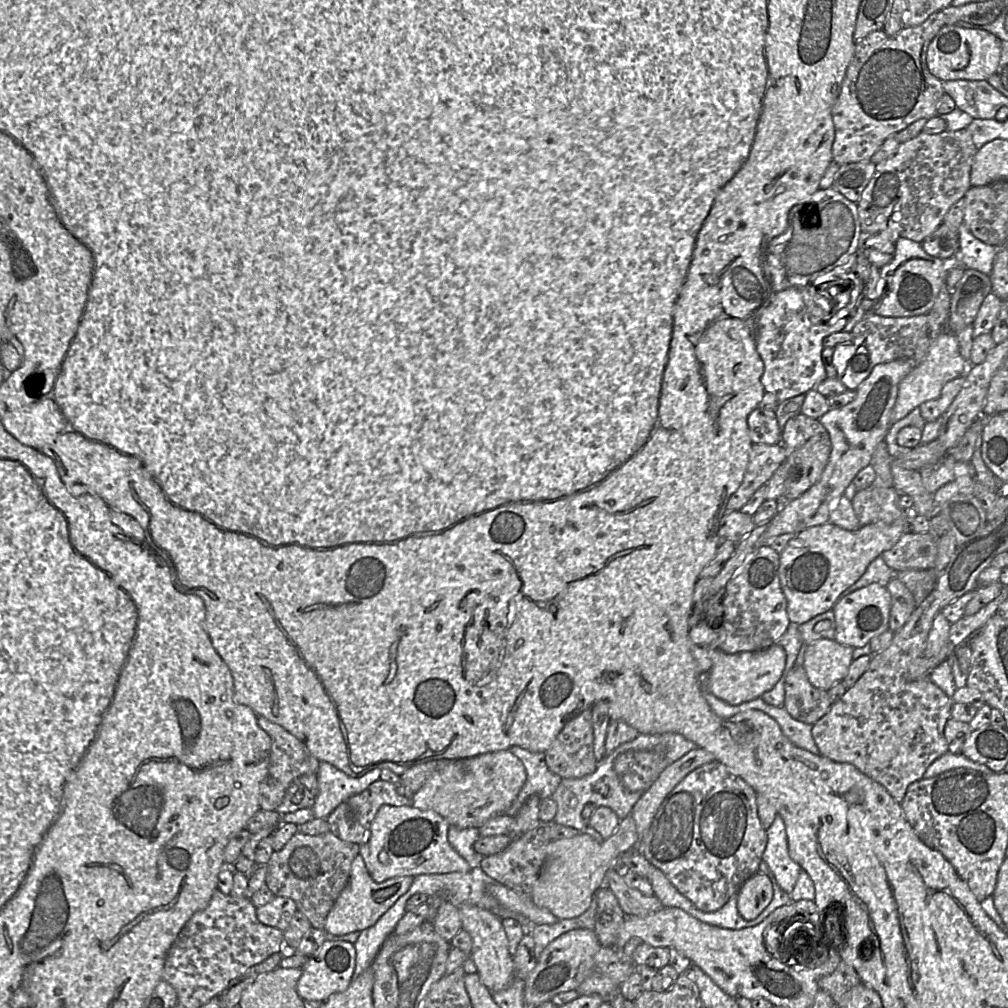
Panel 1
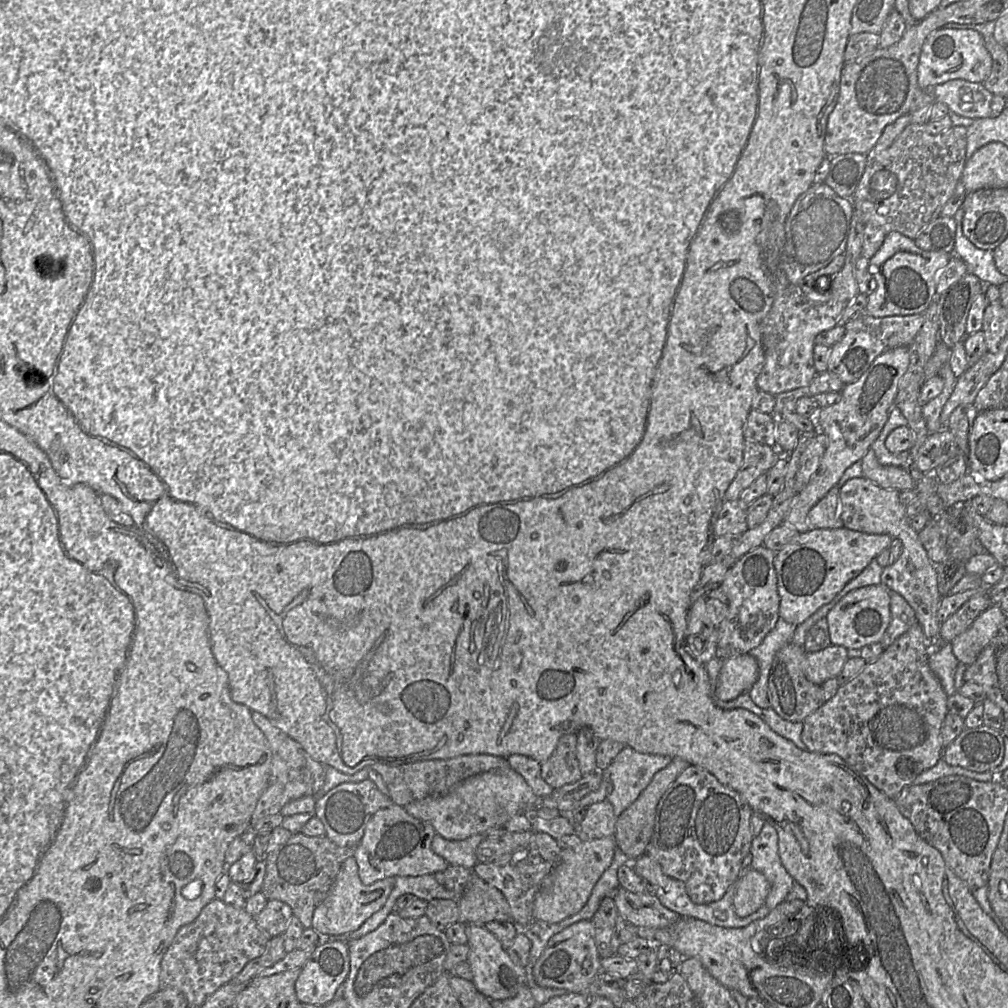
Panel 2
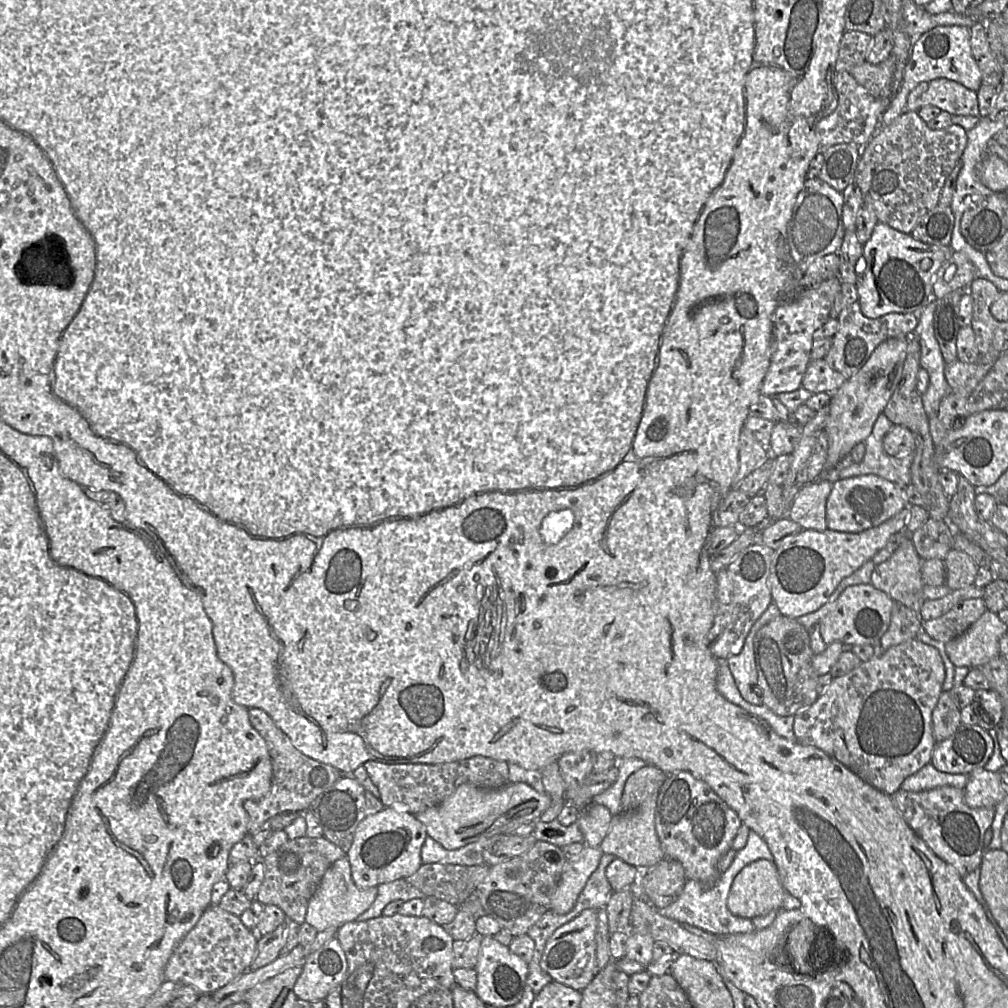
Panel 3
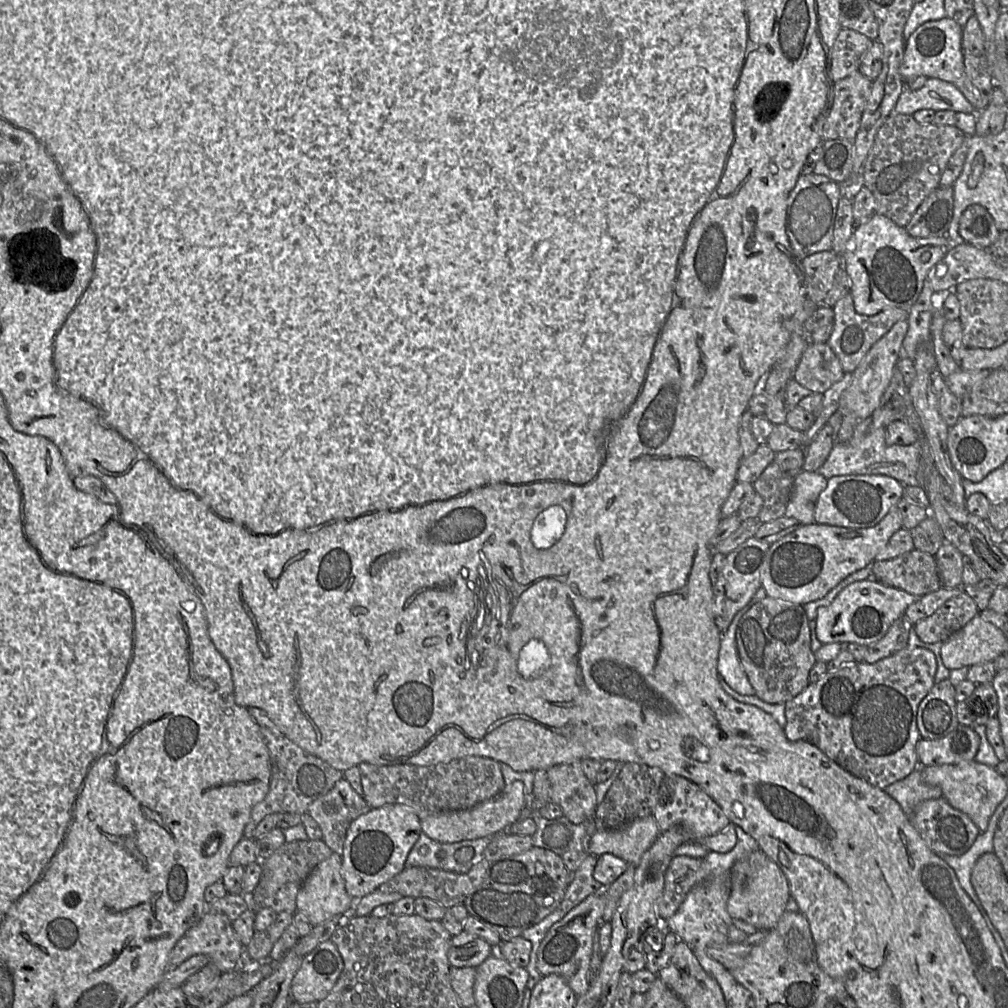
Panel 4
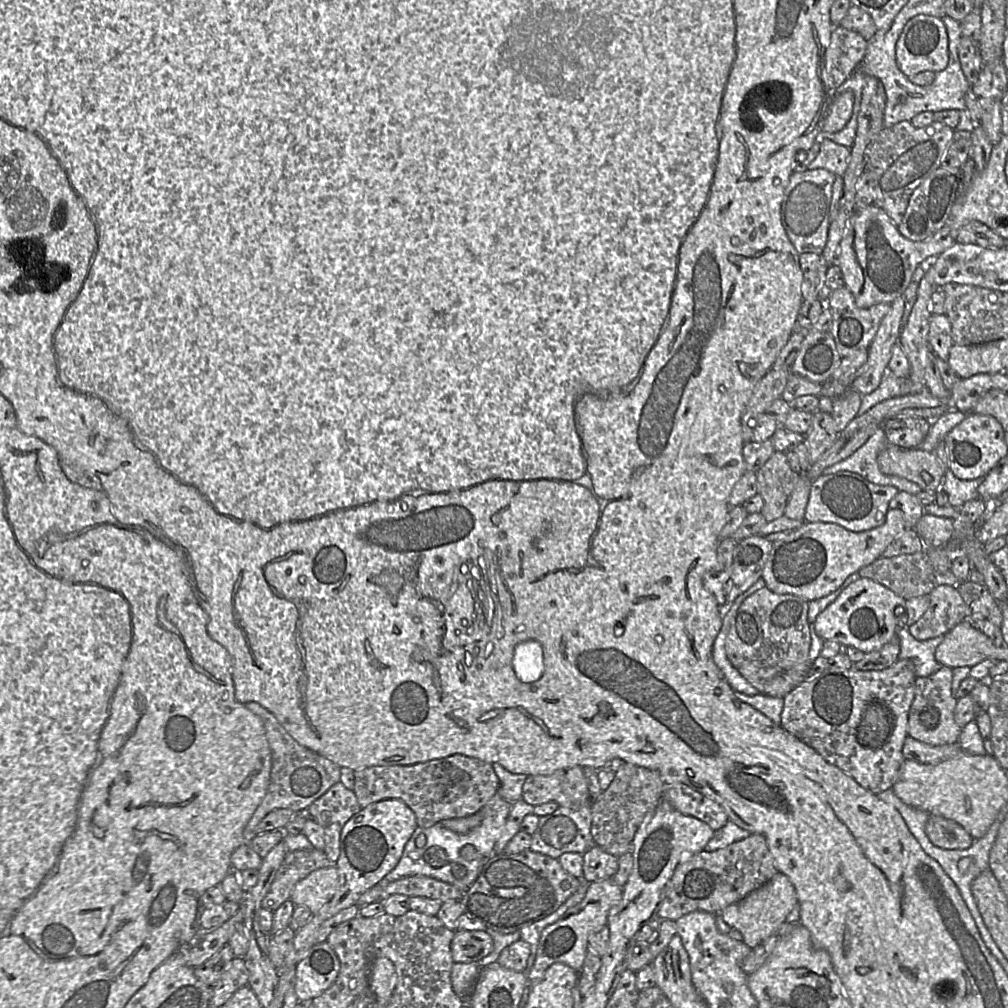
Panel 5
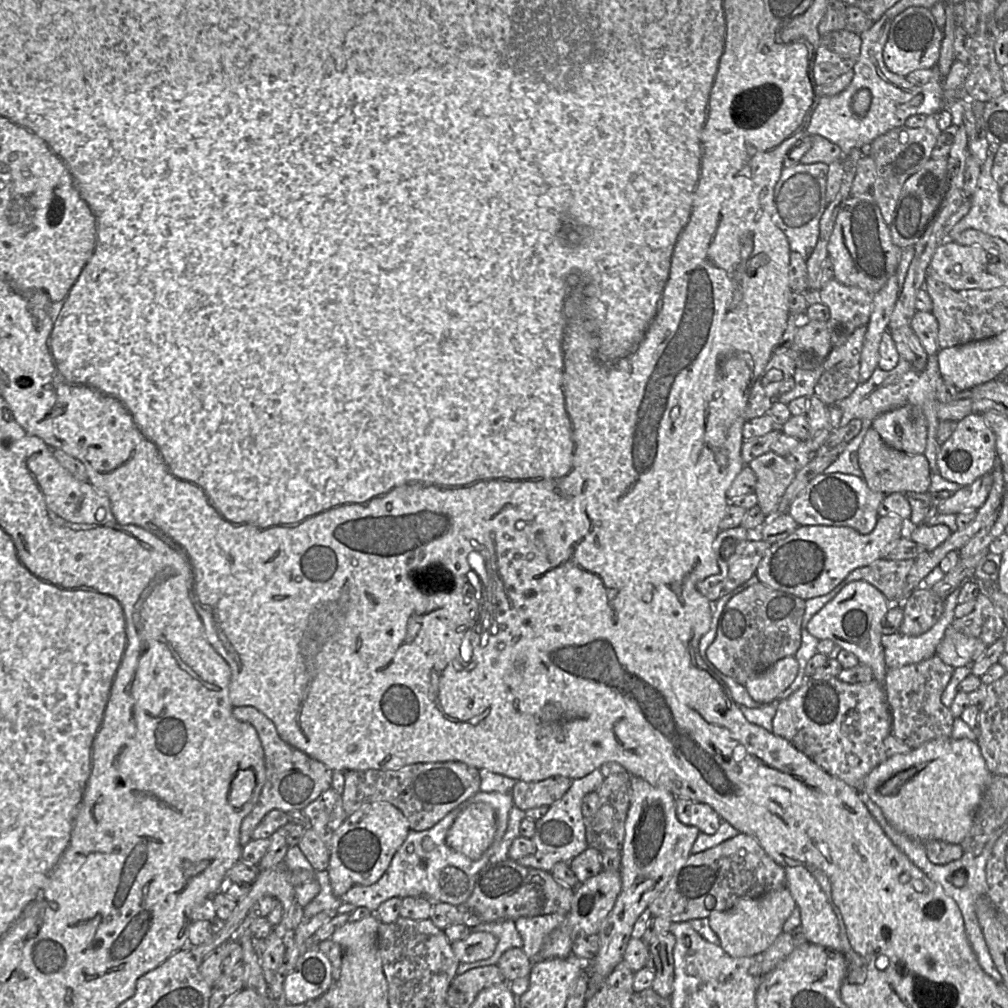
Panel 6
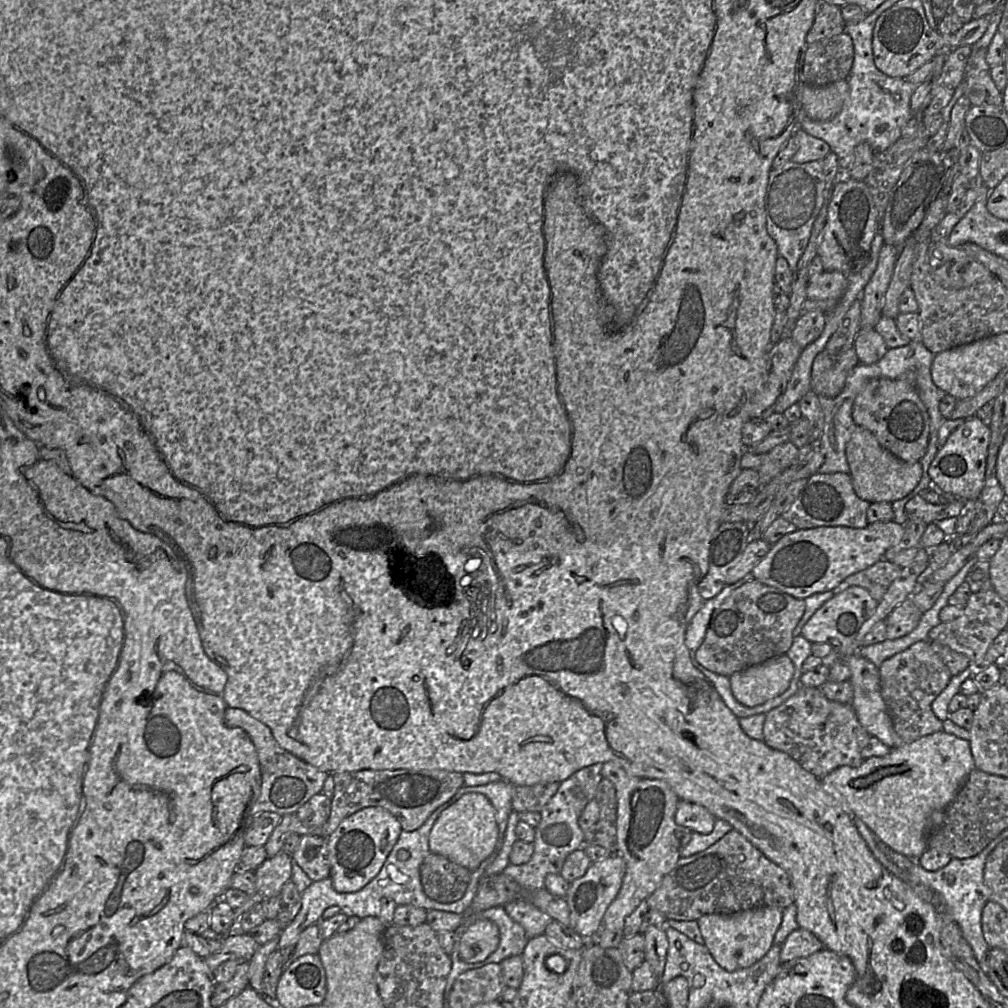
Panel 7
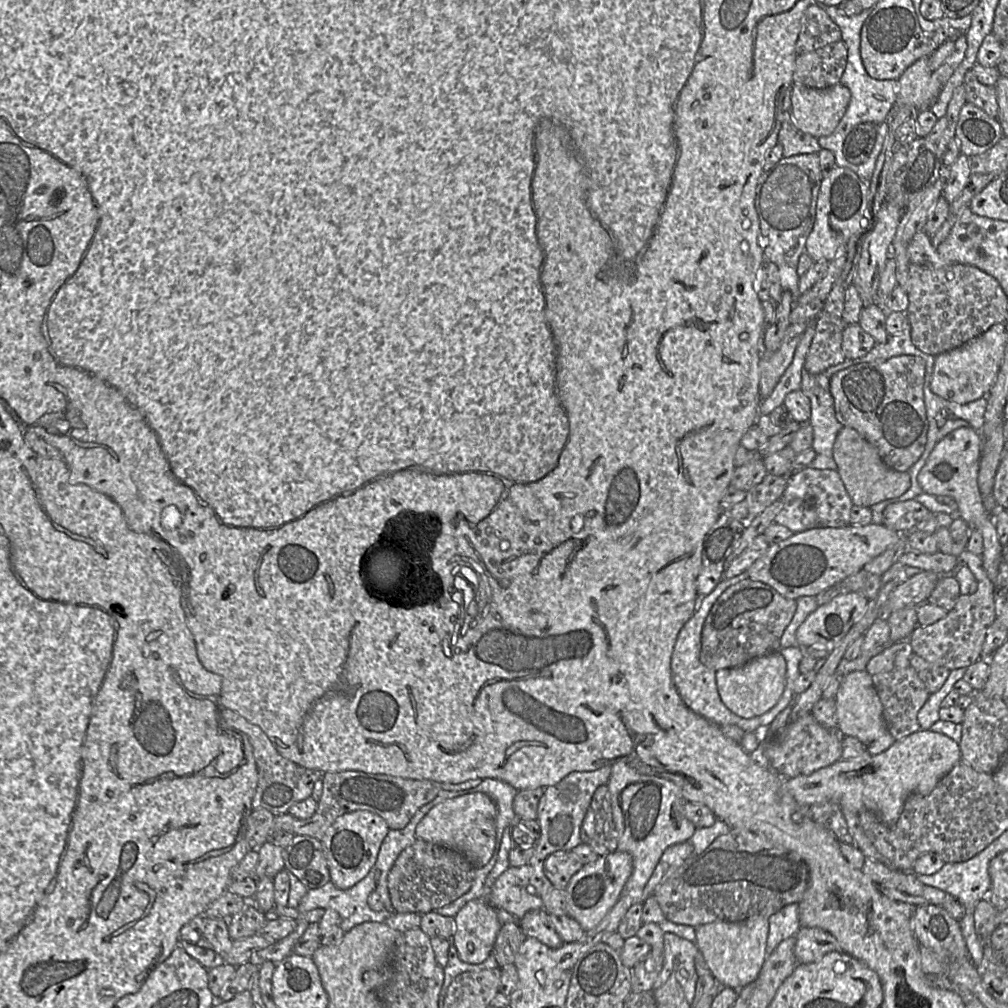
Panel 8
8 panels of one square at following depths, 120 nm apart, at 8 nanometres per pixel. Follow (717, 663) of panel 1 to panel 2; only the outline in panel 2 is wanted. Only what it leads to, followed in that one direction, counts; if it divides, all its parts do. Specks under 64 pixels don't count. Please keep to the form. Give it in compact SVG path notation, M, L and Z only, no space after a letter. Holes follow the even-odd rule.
M750 653L735 655L724 659L714 687L715 696L722 701L730 701L743 693L749 693L759 677L759 666L756 658Z

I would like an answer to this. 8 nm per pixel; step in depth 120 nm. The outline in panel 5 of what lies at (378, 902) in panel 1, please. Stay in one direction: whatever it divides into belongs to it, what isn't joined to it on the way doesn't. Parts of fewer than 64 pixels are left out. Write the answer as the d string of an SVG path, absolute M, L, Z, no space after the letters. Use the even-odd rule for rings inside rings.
M336 866L315 870L296 883L289 900L295 906L308 907L315 914L333 898L338 883Z

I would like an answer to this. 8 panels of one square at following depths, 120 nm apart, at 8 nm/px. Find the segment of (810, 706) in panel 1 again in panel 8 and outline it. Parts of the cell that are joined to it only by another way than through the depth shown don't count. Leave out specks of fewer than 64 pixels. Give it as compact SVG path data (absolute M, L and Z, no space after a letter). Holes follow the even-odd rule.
M750 578L729 586L711 607L702 629L700 661L714 671L735 668L767 653L780 651L780 639L797 608L796 599L786 598L770 585Z

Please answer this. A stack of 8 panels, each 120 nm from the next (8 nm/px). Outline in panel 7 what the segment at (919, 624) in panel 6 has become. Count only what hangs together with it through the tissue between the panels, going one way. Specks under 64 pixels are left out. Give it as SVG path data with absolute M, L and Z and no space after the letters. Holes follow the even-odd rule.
M911 597L906 598L886 617L886 639L897 639L914 630L923 612L914 604Z

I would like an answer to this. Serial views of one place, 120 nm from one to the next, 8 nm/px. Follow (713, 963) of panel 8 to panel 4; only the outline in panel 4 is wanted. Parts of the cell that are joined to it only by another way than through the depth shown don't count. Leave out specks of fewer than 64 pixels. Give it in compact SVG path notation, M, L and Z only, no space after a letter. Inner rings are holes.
M754 851L750 855L750 870L748 879L741 888L732 886L727 901L727 912L733 919L743 920L753 925L757 930L773 929L786 911L791 898L789 882L779 866L764 852Z

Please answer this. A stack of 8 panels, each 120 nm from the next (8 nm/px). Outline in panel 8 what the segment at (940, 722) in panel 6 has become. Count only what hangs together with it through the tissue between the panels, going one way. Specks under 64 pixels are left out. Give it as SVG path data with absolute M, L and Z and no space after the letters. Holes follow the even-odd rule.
M909 640L888 643L882 652L870 659L865 668L872 677L883 706L884 720L895 740L920 730L917 714L930 696L924 682L910 663L912 655L913 650Z

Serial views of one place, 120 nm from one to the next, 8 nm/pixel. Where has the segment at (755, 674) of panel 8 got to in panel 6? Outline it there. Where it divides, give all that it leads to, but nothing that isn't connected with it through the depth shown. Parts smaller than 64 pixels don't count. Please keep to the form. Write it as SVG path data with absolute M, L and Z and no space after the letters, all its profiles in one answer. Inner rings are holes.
M787 656L761 674L748 680L744 687L751 698L761 704L769 704L793 683L799 670L799 664L794 656Z

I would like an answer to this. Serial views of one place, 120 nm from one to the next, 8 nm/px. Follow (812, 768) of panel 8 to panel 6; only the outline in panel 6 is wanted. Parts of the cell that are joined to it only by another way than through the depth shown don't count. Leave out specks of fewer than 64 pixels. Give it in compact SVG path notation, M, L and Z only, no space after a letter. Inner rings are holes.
M837 676L806 679L789 697L778 702L772 720L772 733L789 741L828 774L863 791L867 775L888 756L883 741L892 734L892 713L883 683L872 679L868 683L849 684Z

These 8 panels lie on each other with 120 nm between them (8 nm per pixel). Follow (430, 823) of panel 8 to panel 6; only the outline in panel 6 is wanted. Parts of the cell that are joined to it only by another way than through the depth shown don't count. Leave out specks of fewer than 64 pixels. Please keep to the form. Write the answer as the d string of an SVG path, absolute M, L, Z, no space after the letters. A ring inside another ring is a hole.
M488 803L471 804L455 818L446 844L469 859L477 860L491 845L496 827L496 814Z

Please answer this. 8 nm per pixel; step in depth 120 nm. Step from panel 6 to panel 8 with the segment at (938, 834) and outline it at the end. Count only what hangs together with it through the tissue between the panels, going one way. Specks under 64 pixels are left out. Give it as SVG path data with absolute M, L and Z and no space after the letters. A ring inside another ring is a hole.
M920 729L900 740L896 740L887 750L880 754L869 754L869 756L854 759L841 759L809 775L785 779L784 791L789 793L798 805L812 805L823 801L833 801L840 807L840 810L848 809L852 813L859 813L864 810L872 811L886 825L894 825L901 815L906 799L911 794L930 794L937 783L961 759L959 743L944 734L933 732L930 729Z

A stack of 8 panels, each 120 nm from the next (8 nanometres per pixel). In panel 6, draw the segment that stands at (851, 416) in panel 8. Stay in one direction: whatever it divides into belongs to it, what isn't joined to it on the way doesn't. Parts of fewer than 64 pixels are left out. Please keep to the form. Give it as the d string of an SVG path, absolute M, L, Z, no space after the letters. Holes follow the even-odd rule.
M904 405L876 417L871 427L878 431L883 441L908 454L923 454L927 444L927 419L923 411L914 405Z

